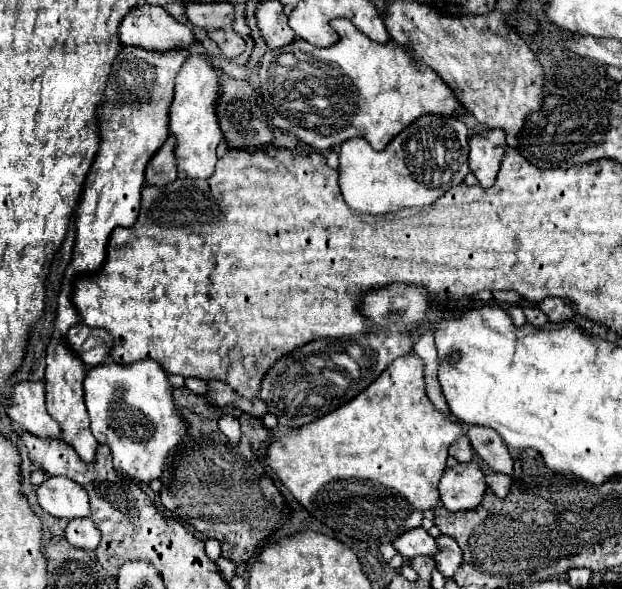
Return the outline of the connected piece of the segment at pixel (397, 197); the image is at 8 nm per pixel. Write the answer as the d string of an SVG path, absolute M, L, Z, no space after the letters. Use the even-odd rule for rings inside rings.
M425 114L399 132L385 150L373 150L363 138L349 138L339 146L339 186L345 202L361 214L389 214L401 208L421 208L433 204L451 186L461 184L469 174L469 138L467 126L457 116Z

